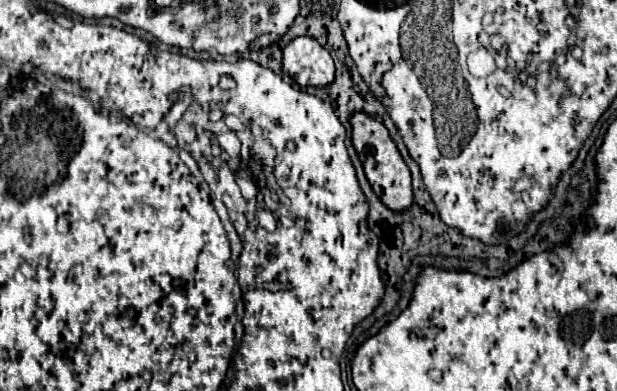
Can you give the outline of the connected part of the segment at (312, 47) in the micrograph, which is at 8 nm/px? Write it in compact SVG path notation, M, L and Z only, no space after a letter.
M295 38L283 50L283 70L299 86L327 86L335 80L331 54L315 38Z

